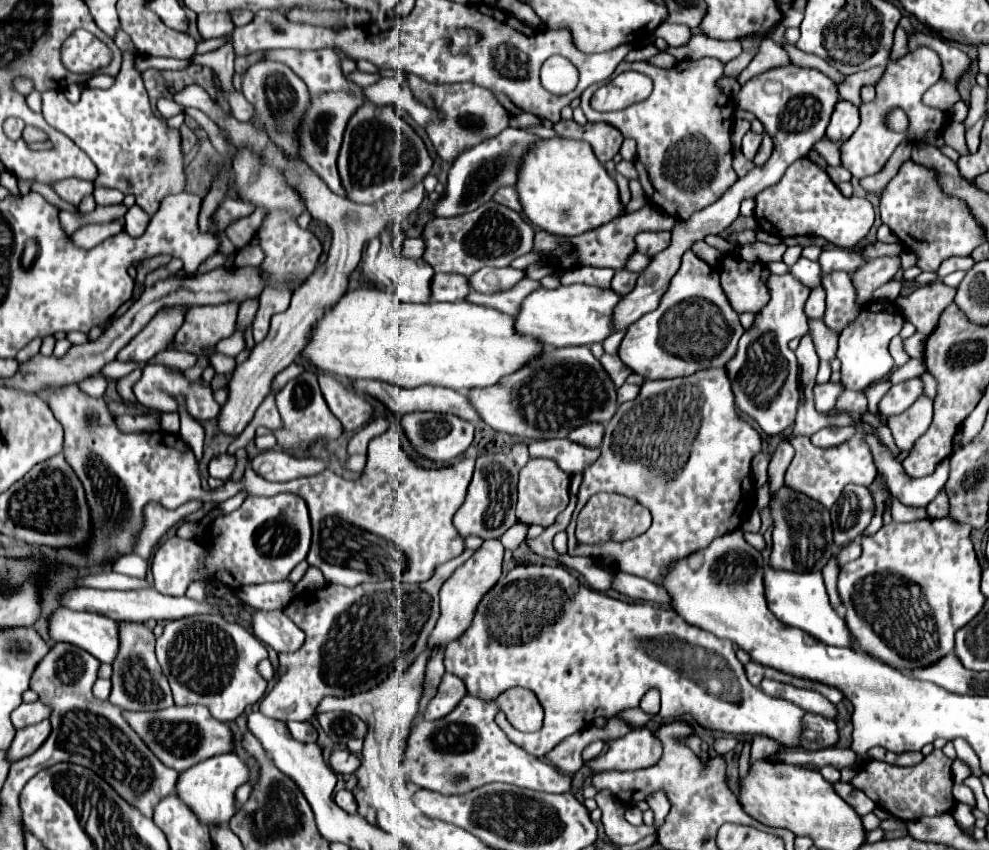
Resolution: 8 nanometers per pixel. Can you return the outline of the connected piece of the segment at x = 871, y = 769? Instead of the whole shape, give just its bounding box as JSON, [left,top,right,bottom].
[850,749,954,821]

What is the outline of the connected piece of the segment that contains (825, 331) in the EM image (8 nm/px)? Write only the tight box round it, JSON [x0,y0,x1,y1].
[808,319,838,383]

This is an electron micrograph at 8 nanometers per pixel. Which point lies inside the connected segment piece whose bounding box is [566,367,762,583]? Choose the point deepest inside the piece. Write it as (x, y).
(680, 449)

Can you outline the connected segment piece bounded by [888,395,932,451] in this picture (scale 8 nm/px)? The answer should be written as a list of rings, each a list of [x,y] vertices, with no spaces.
[[[926,395],[918,397],[918,401],[902,415],[894,415],[888,419],[896,445],[902,451],[910,451],[914,441],[926,433],[930,423],[932,423],[932,405],[930,405],[930,397]]]

